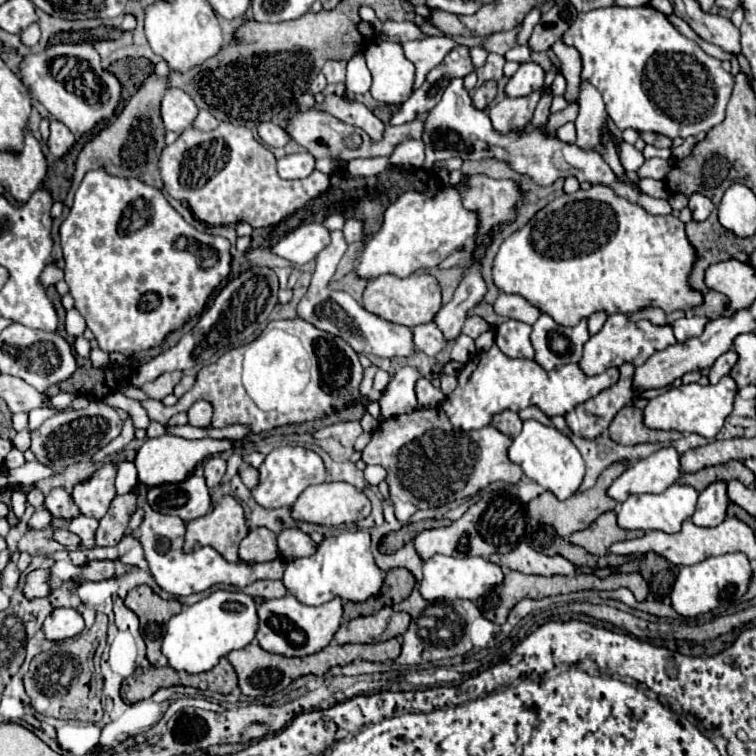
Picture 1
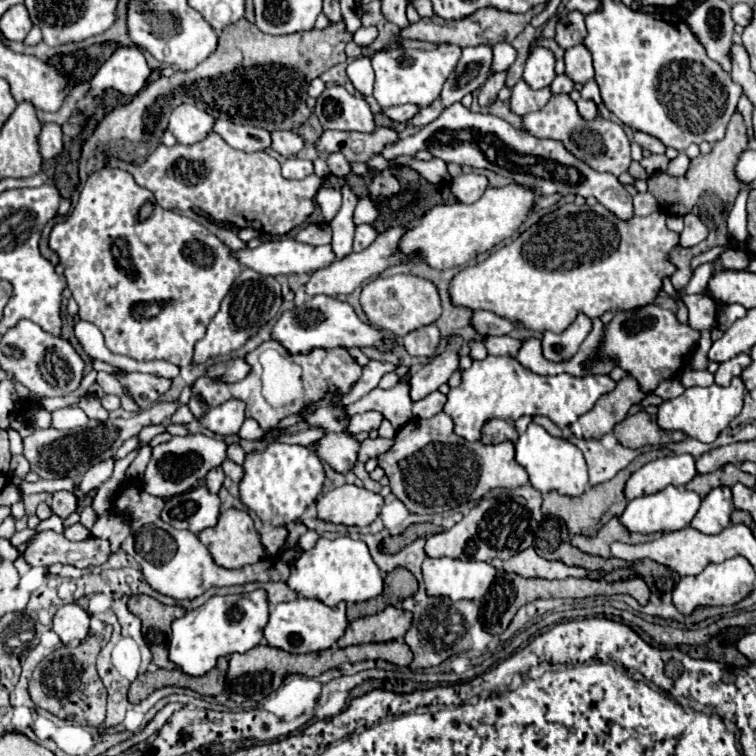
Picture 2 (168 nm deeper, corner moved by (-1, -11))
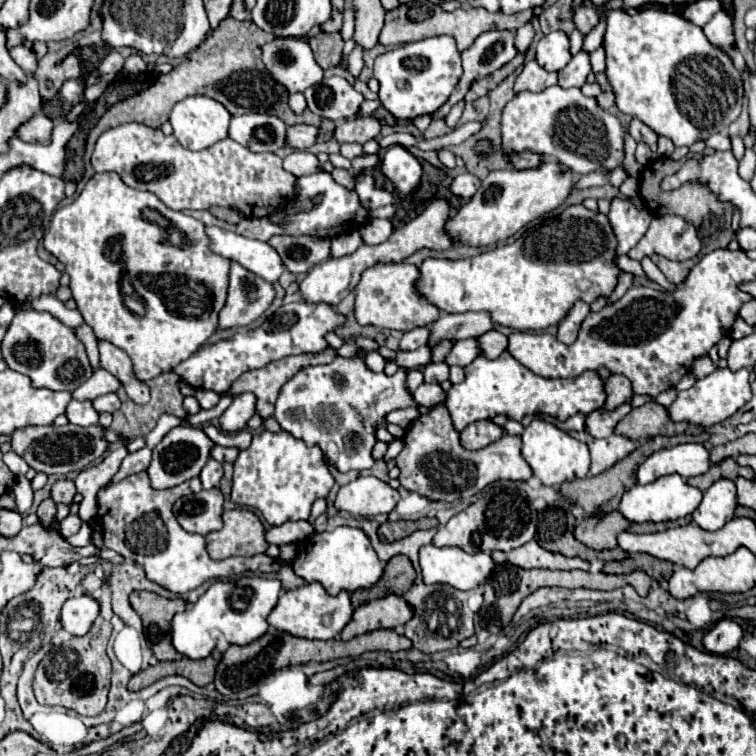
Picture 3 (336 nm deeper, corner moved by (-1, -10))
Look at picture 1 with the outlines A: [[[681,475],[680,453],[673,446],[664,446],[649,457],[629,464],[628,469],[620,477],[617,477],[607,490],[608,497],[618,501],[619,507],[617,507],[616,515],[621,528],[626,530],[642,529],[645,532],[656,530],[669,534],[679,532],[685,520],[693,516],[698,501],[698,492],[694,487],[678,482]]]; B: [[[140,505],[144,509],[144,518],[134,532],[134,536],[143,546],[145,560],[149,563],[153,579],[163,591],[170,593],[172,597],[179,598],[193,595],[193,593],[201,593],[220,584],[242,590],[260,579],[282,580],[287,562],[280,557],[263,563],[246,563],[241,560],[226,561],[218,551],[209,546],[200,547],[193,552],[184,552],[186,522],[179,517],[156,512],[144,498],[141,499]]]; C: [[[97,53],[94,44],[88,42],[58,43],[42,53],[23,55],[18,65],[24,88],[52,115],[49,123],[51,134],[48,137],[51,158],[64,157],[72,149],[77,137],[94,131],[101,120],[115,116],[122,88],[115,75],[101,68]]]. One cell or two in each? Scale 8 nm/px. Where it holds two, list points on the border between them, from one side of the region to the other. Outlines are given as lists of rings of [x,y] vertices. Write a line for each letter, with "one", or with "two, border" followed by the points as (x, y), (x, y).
A: two, border (677, 482), (661, 492), (631, 494), (619, 505)
B: one
C: two, border (52, 118), (60, 120), (76, 137)

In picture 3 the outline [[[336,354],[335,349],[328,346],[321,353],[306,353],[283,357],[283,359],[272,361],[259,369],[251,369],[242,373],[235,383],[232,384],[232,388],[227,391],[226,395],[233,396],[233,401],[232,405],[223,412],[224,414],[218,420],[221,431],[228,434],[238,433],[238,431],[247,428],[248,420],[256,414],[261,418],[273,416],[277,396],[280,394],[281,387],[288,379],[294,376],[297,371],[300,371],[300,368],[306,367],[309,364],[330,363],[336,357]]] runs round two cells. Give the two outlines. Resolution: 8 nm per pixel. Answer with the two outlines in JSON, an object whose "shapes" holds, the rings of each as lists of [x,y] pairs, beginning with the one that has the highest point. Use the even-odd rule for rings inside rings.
{"shapes":[[[[332,347],[321,353],[306,353],[296,356],[283,357],[260,367],[242,373],[226,395],[236,396],[241,393],[254,393],[257,398],[257,415],[261,418],[273,416],[274,404],[280,389],[300,368],[309,364],[330,363],[337,352]]],[[[246,392],[233,396],[233,401],[219,418],[221,431],[233,434],[247,428],[248,420],[257,414],[257,398],[254,393]]]]}

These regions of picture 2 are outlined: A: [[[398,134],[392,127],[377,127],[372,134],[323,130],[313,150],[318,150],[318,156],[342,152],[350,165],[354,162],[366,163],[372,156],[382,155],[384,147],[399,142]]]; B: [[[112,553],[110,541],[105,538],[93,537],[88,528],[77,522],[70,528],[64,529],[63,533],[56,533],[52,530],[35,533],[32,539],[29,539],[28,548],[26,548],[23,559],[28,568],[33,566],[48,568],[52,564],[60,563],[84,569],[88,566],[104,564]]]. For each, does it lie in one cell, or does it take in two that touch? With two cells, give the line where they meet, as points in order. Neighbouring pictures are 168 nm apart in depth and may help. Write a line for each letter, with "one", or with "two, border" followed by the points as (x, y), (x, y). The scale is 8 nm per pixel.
A: one
B: two, border (63, 533), (65, 537), (71, 540), (93, 537)

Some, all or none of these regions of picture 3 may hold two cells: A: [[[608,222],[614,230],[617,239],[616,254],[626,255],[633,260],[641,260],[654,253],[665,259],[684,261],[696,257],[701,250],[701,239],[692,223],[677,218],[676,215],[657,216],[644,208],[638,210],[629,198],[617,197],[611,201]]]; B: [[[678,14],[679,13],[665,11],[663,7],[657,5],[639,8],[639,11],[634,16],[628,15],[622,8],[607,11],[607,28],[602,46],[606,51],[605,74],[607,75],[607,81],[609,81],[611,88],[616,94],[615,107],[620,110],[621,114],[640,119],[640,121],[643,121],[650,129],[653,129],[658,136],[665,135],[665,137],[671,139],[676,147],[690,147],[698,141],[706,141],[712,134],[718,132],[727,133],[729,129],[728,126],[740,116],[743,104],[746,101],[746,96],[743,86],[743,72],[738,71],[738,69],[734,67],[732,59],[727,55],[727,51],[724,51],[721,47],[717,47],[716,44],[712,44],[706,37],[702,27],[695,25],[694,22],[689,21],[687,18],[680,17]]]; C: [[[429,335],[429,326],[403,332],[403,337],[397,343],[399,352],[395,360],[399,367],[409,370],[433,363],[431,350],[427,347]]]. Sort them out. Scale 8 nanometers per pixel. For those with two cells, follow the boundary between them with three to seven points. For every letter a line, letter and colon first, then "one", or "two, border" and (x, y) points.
A: two, border (654, 215), (641, 239), (628, 253)
B: one
C: two, border (426, 346), (422, 345), (414, 350), (399, 351)

